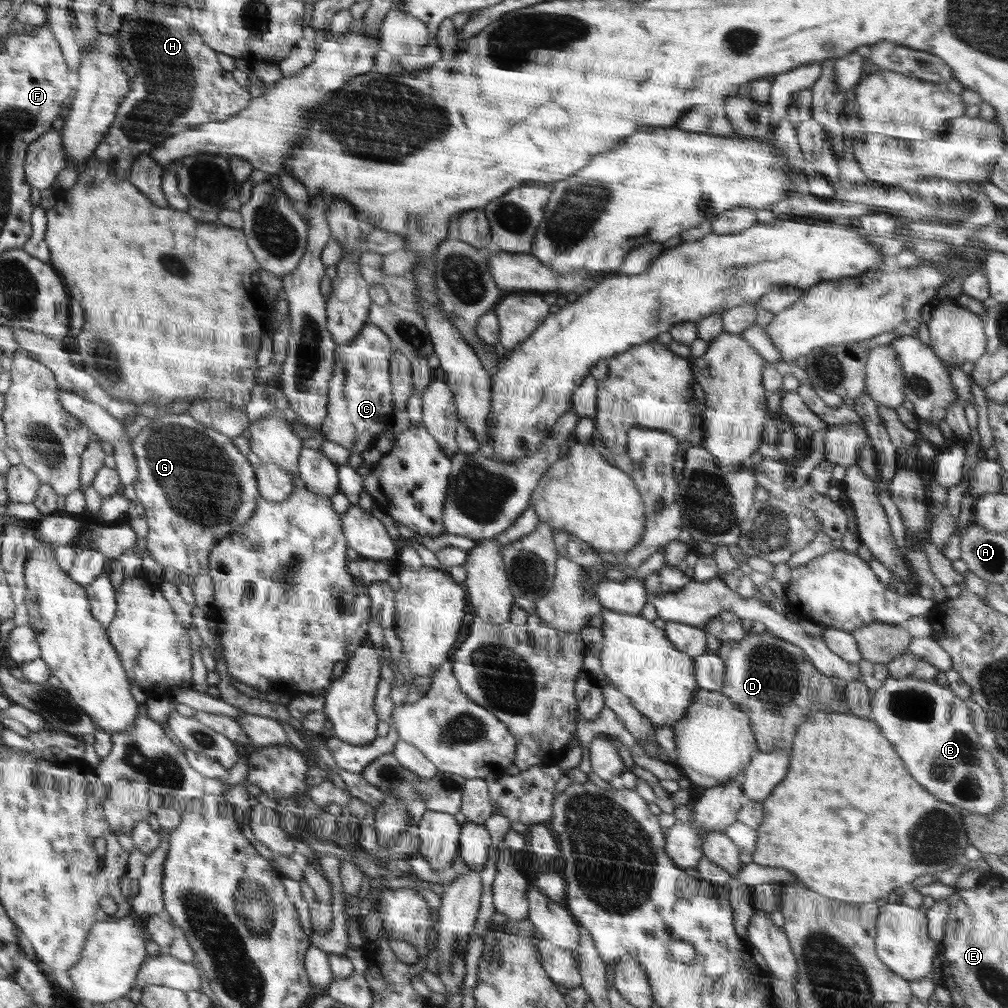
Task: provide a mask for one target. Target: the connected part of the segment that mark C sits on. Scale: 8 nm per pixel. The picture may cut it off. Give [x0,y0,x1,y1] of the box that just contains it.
[320,322,393,454]

